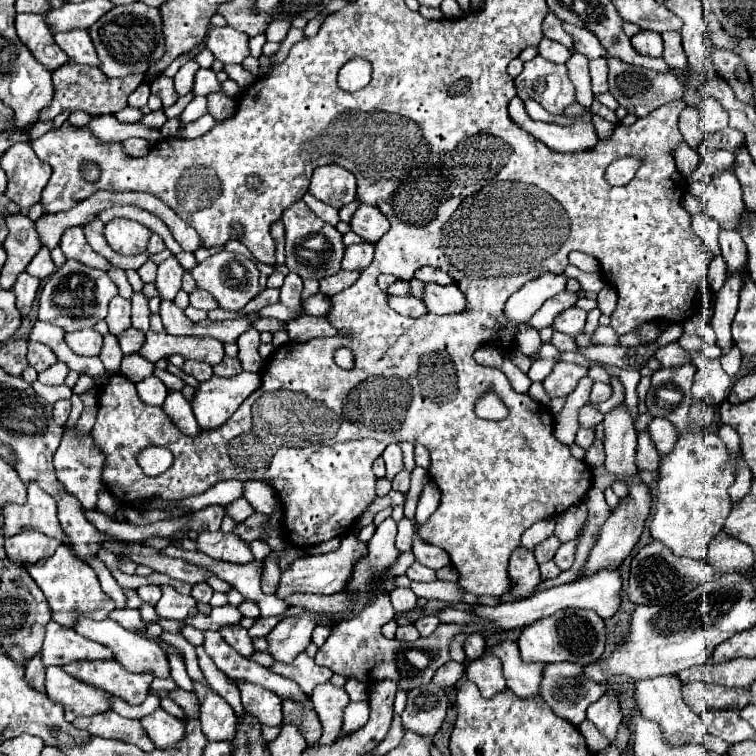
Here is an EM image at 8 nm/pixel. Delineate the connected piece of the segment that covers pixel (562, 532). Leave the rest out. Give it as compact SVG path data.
M580 502L572 508L568 508L564 514L560 514L556 518L556 528L554 528L554 536L560 540L560 542L570 542L578 536L578 532L582 530L584 522L586 522L586 516L588 516L588 510L586 510L586 504Z

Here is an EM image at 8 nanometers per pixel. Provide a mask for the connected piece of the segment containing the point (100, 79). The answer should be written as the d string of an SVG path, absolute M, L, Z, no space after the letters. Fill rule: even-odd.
M68 62L68 64L64 64L52 72L54 96L52 96L52 102L40 112L40 120L48 122L48 120L54 120L62 112L76 112L76 110L82 110L90 116L116 114L128 106L128 96L142 82L144 82L144 74L130 74L126 78L108 78L96 66L80 66L76 62Z

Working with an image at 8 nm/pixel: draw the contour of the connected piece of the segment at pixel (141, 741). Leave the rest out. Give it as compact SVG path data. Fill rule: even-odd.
M108 710L104 714L96 714L96 716L90 716L90 718L78 718L74 722L74 726L90 732L92 736L116 738L116 740L134 744L134 746L138 746L140 750L146 750L146 752L152 752L156 748L154 742L144 732L144 728L140 726L140 720L122 718L114 710Z

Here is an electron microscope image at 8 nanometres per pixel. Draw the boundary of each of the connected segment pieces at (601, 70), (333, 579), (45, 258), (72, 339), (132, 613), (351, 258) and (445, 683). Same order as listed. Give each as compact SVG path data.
M606 58L590 60L590 76L592 76L592 92L596 96L608 90L608 62L606 62Z
M346 534L342 538L342 544L336 552L330 552L330 554L322 554L322 556L306 556L306 558L300 558L292 564L292 568L284 570L282 572L282 578L280 578L280 584L278 584L278 592L276 596L278 598L286 598L290 594L296 594L296 592L308 592L308 594L338 594L346 588L352 572L354 572L354 564L366 556L368 552L368 544L366 542L360 542L354 534Z
M42 246L42 248L38 250L38 254L36 254L36 256L32 258L32 262L28 264L26 272L32 274L32 276L36 276L36 278L46 278L46 276L50 276L50 274L54 272L54 262L52 262L50 250L48 250L46 246Z
M92 328L66 334L66 342L70 350L78 356L98 356L102 350L102 334L98 334Z
M124 608L124 610L114 610L112 614L110 614L110 618L114 620L114 622L118 622L120 626L124 626L126 630L146 630L144 628L144 624L142 624L142 620L140 620L140 612L138 610L128 610L128 608Z
M360 244L360 246L348 246L346 256L342 260L344 270L364 270L370 266L374 256L372 244Z
M450 660L448 664L444 664L444 666L440 666L440 668L436 670L432 682L438 684L440 688L450 688L450 686L454 686L462 676L464 676L464 664L458 664L458 662Z

